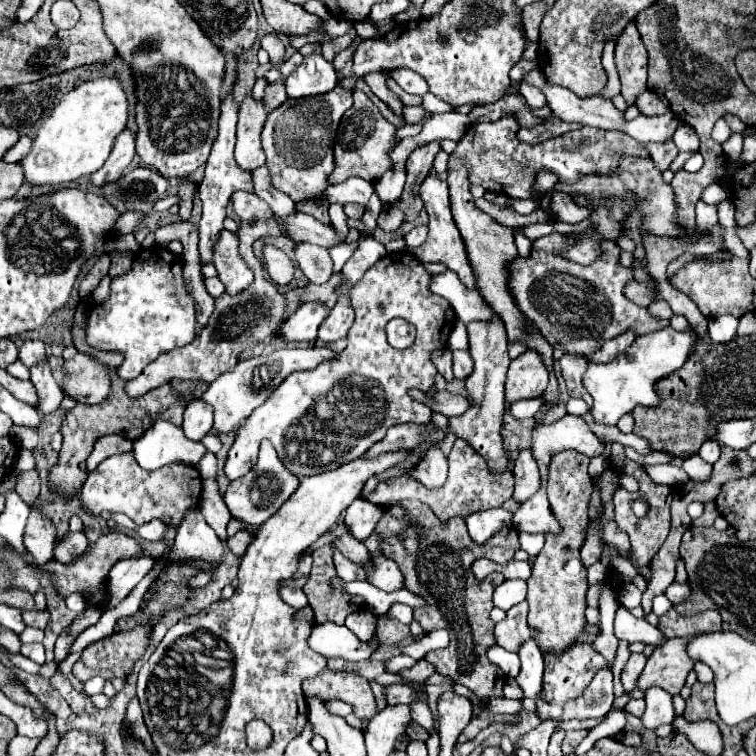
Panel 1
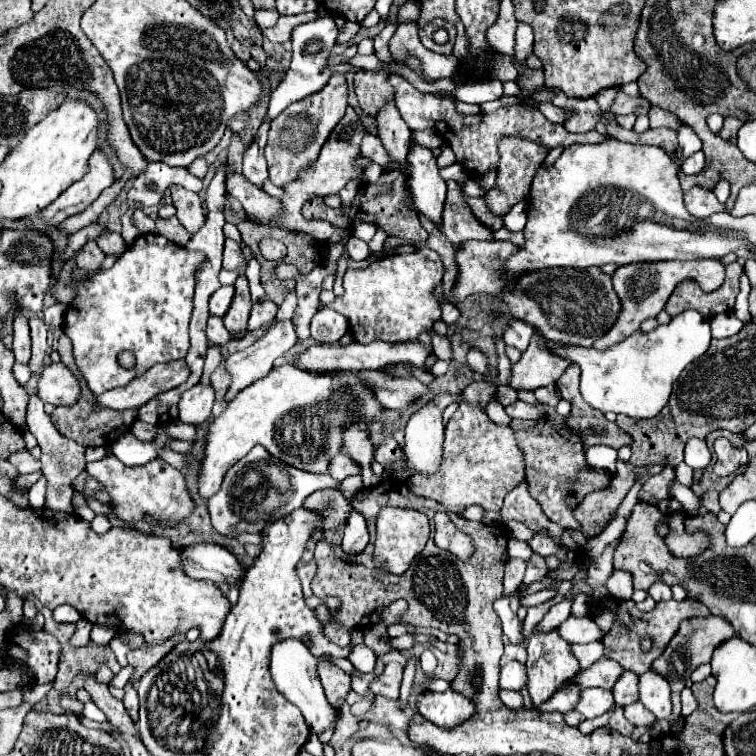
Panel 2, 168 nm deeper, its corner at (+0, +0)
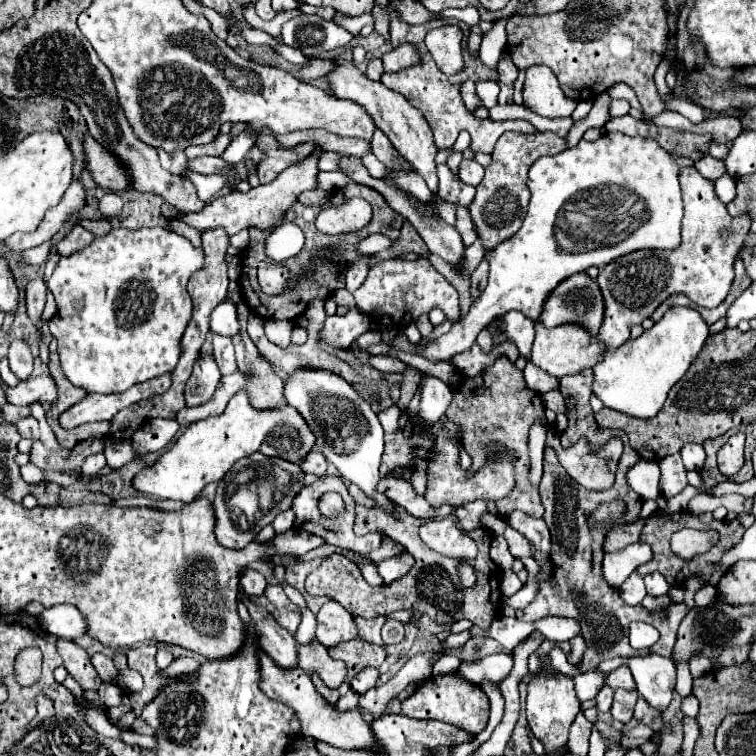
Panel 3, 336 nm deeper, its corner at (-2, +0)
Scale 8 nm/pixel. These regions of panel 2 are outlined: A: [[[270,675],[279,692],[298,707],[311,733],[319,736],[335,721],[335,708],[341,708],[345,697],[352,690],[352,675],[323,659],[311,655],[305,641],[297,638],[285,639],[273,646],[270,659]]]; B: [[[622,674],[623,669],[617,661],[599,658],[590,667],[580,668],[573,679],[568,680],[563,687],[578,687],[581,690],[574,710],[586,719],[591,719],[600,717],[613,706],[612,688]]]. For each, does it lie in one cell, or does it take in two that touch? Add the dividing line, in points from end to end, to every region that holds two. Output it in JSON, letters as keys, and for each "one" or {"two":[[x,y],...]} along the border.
{"A":{"two":[[319,659],[316,662],[318,679],[324,690],[325,697],[335,707]]},"B":{"two":[[581,690],[588,686],[599,686],[611,690]]}}

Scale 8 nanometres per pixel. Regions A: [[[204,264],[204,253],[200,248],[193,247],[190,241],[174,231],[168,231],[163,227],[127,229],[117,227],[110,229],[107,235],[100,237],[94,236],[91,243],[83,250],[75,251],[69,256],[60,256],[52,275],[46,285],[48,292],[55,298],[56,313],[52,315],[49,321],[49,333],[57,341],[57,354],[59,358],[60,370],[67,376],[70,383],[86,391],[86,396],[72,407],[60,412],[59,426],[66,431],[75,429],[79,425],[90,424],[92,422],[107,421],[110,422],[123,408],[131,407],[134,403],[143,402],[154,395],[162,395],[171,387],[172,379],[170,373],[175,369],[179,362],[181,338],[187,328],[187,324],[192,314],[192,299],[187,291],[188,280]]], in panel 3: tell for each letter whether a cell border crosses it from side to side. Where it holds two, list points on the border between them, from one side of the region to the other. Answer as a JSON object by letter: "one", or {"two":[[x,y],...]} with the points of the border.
{"A":{"two":[[169,373],[166,372],[146,381],[137,382],[121,392],[91,392],[86,394]]}}

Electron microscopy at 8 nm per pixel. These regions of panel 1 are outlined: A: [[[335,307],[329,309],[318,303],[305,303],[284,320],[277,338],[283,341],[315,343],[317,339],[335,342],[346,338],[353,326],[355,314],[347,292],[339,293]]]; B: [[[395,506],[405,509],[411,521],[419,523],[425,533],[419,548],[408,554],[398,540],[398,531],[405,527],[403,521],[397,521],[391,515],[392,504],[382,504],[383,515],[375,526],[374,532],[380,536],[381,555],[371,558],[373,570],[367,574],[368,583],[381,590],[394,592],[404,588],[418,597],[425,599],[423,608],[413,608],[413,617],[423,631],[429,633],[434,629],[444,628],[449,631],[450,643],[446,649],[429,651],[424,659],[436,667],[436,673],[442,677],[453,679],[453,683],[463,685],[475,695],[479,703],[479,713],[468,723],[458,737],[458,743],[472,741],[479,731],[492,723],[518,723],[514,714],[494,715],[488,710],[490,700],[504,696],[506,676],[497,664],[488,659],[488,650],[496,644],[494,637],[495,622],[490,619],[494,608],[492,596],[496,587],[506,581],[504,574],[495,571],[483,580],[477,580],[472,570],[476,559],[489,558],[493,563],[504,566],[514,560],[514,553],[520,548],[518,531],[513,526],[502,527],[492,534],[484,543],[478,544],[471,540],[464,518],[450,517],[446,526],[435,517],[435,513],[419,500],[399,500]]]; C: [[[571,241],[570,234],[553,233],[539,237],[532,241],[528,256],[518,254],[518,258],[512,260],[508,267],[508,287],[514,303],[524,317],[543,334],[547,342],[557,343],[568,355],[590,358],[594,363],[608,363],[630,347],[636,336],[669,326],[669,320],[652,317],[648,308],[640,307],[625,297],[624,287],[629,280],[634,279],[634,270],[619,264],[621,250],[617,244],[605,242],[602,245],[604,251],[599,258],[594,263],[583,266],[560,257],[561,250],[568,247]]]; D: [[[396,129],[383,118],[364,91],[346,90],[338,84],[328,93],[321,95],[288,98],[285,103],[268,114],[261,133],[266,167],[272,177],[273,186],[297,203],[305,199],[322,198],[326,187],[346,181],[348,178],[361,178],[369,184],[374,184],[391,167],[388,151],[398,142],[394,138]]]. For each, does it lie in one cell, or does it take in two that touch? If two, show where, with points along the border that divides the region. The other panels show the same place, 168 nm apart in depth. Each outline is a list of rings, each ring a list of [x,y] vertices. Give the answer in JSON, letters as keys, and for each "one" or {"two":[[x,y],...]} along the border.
{"A":{"two":[[330,309],[318,326],[316,339]]},"B":{"two":[[381,554],[387,556],[398,567],[402,574],[404,587]]},"C":{"two":[[635,336],[630,329],[625,330],[615,337],[609,338],[590,358]]},"D":{"two":[[352,90],[352,103],[342,115],[333,140],[333,167],[327,178],[330,184]]}}

